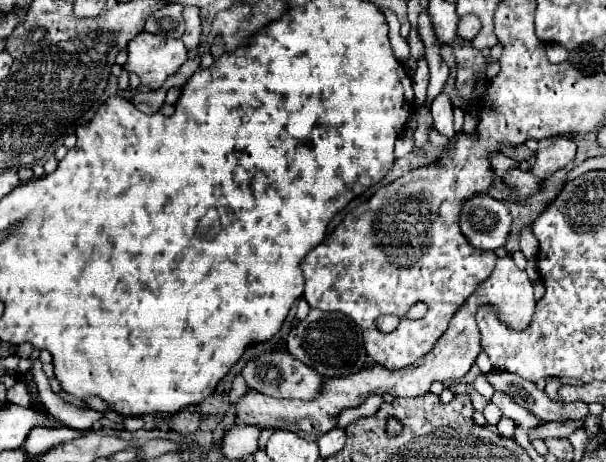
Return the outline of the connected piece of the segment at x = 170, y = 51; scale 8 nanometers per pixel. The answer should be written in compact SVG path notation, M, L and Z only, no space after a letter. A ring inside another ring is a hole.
M142 31L128 43L126 69L134 71L144 87L156 91L186 63L186 51L180 39L156 37Z

